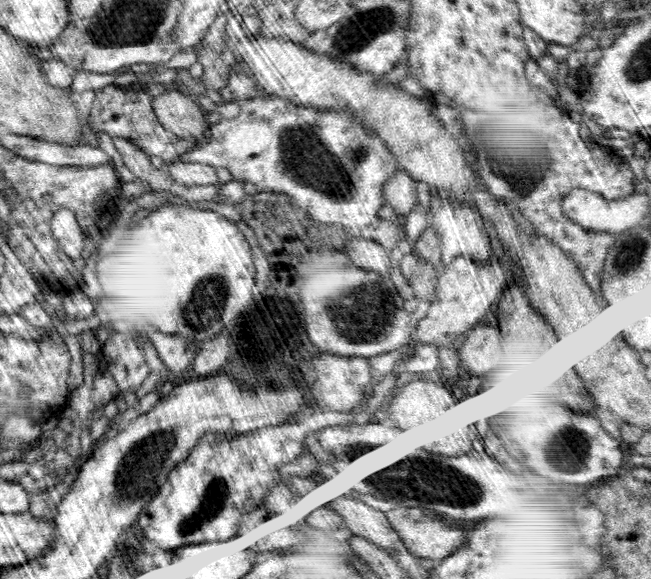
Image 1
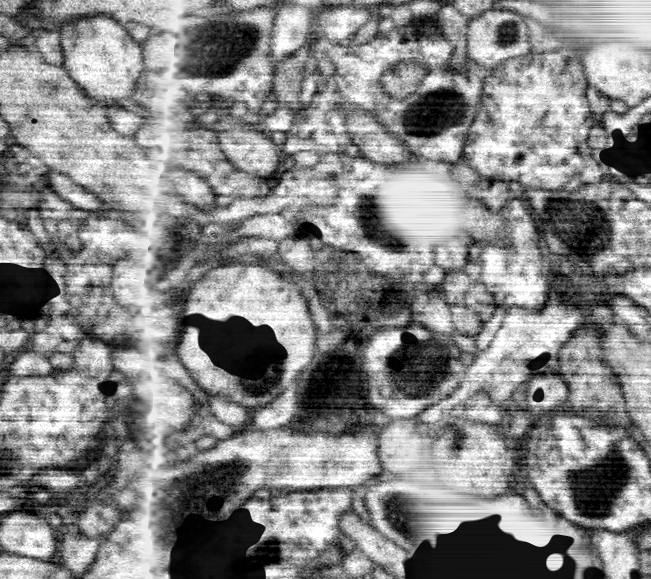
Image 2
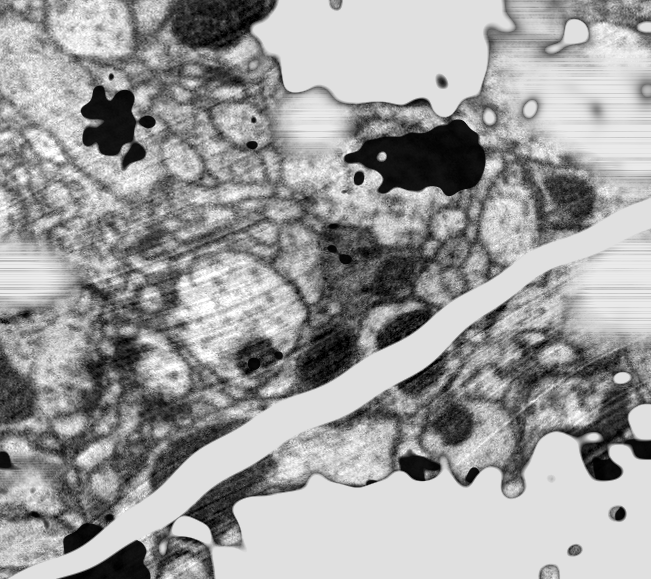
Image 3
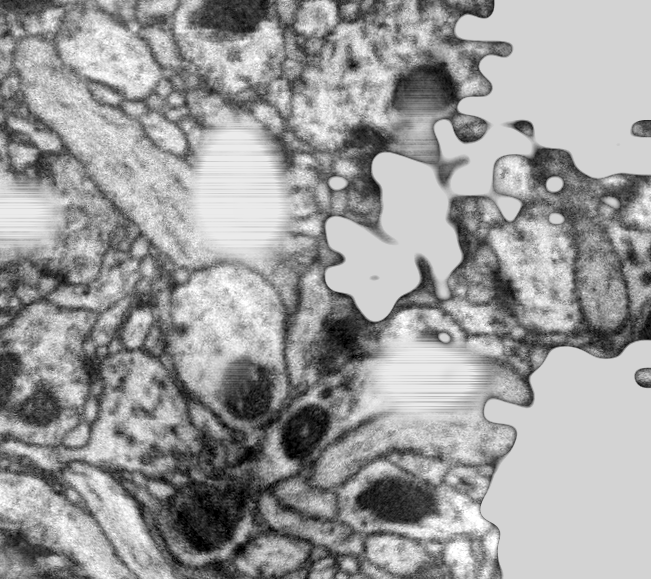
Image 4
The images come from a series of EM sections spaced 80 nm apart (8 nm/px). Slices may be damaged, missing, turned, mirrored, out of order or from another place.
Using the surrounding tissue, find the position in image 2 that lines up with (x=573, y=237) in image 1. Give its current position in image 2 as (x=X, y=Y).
(x=640, y=308)

